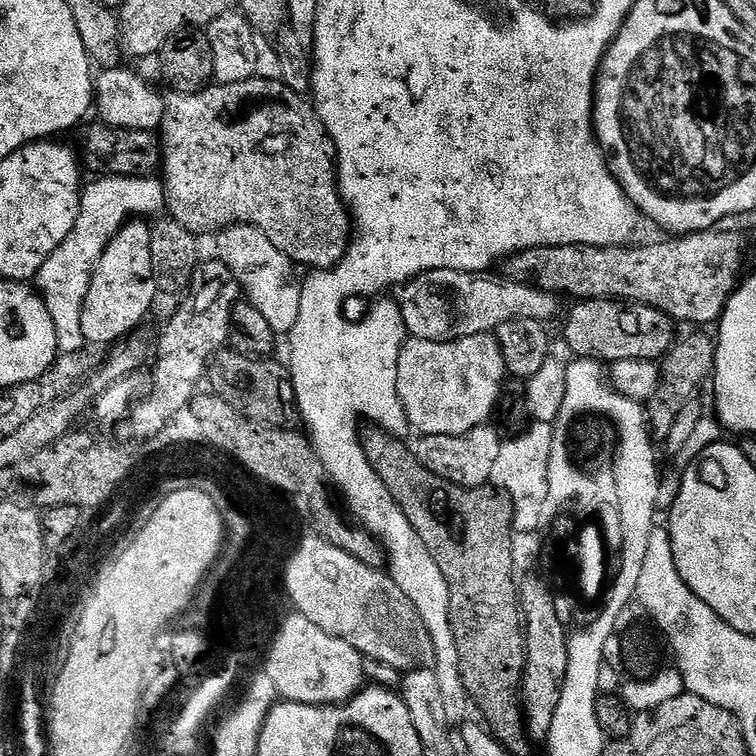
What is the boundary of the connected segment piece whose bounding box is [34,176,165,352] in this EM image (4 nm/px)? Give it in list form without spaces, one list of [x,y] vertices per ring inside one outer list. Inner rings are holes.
[[[105,176],[93,179],[91,182],[93,184],[89,188],[87,185],[80,193],[80,213],[76,219],[76,229],[60,243],[58,250],[54,250],[54,254],[50,254],[48,261],[40,267],[40,273],[34,277],[35,283],[40,283],[38,292],[44,298],[44,305],[50,310],[50,318],[54,318],[60,352],[78,352],[85,347],[86,341],[82,334],[80,315],[86,298],[86,290],[92,281],[92,269],[96,267],[106,246],[117,236],[130,218],[149,218],[148,216],[152,215],[155,217],[157,215],[155,212],[165,207],[164,185],[152,176]]]

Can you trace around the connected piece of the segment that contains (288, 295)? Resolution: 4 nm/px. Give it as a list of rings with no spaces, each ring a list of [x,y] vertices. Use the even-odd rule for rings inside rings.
[[[234,224],[231,228],[225,228],[219,233],[220,252],[219,259],[234,274],[234,278],[240,283],[243,295],[249,304],[253,304],[258,311],[265,316],[266,322],[277,334],[291,332],[294,322],[298,322],[298,310],[300,309],[301,285],[296,284],[292,277],[294,265],[266,234],[262,234],[259,228],[252,224]]]

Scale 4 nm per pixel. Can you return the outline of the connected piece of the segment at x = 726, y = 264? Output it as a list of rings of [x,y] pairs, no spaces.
[[[690,232],[675,238],[664,238],[661,244],[648,244],[645,248],[621,246],[619,248],[599,248],[585,244],[558,244],[555,246],[528,246],[512,261],[507,261],[507,275],[523,284],[534,284],[537,288],[554,292],[561,297],[576,296],[580,300],[631,300],[633,304],[649,304],[662,310],[673,321],[685,320],[692,326],[715,325],[728,299],[736,291],[740,267],[744,264],[745,237],[738,233]]]

